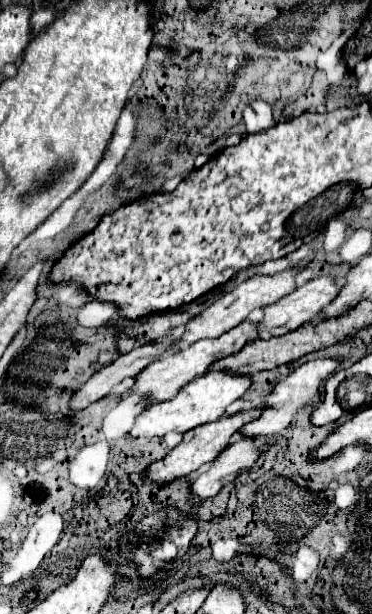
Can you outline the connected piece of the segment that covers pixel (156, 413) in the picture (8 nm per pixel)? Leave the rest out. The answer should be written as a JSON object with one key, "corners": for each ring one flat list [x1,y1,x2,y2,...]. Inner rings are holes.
{"corners":[[214,371,208,375,202,375,194,381,190,381,186,387,182,387,182,391,178,391,178,395,170,401,162,401,156,405,150,405,148,409,144,409,132,429,128,431,130,437,164,437,172,431,176,433,186,433,194,427,200,427,204,423,216,421,218,417,224,415,224,409,234,403,240,395,244,395,244,391,250,387,250,377,248,375,232,375,228,371]]}

